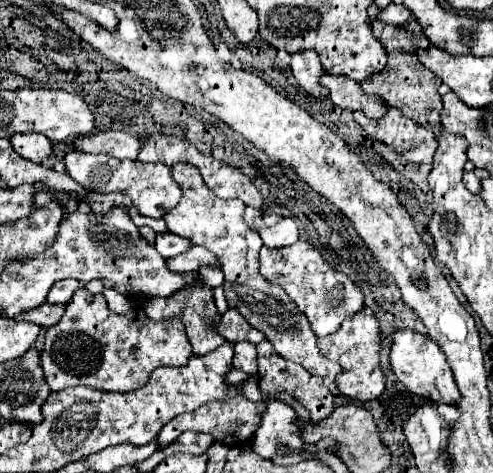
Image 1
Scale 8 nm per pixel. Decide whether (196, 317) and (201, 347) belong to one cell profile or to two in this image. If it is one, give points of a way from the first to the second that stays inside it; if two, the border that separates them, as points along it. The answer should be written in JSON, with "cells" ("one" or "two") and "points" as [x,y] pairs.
{"cells":"one","points":[[198,346]]}

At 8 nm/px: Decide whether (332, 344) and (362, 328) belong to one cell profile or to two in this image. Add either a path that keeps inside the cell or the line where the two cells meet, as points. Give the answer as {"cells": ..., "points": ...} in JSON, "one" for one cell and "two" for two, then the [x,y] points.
{"cells":"one","points":[[348,343]]}

